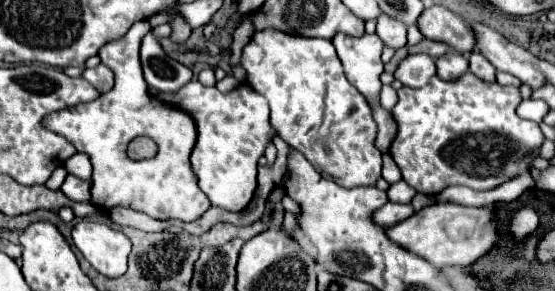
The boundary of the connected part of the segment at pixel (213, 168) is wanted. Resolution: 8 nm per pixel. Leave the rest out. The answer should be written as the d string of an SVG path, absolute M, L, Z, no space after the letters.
M190 81L176 93L160 93L156 97L182 109L194 119L198 139L192 149L190 163L198 177L200 189L208 195L210 203L226 211L244 209L252 201L256 189L258 159L264 155L266 143L274 133L268 123L268 101L244 83L224 95L216 87L204 87L198 81Z

